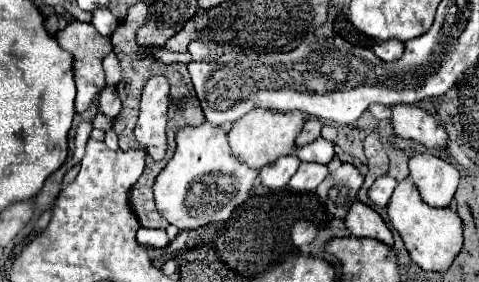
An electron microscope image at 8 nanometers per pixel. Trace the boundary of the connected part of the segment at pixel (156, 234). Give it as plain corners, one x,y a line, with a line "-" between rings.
144,227
138,229
136,241
146,245
146,247
166,247
170,243
166,231
162,231
162,229
144,229

